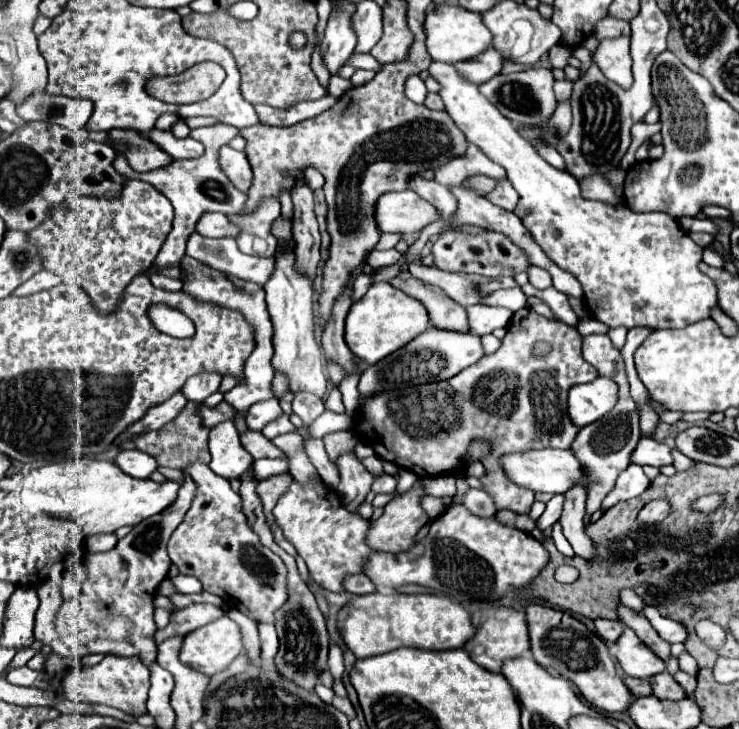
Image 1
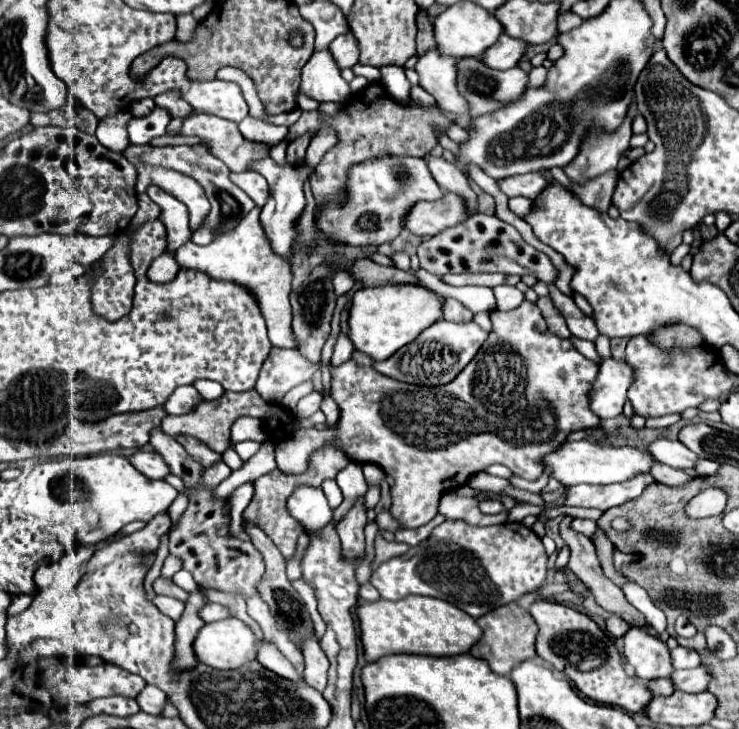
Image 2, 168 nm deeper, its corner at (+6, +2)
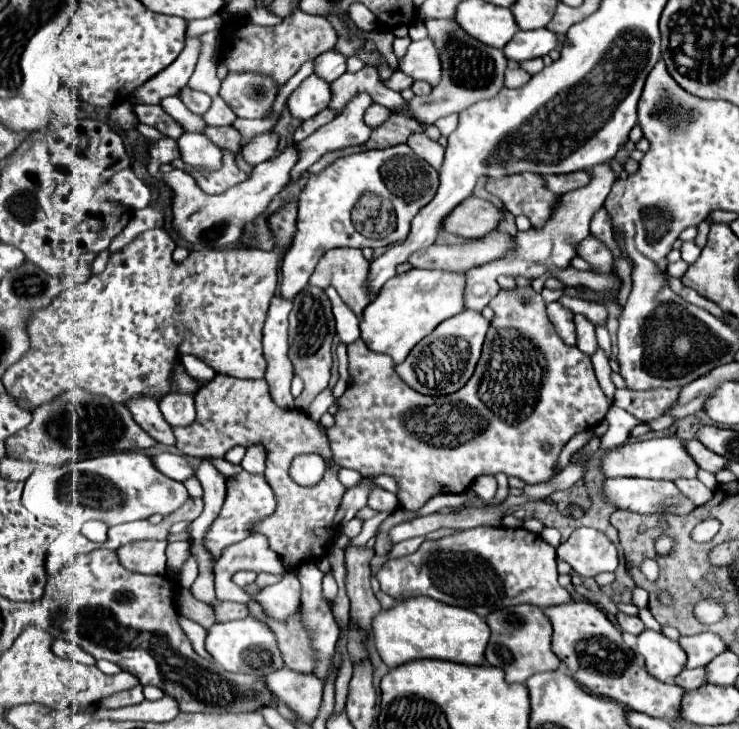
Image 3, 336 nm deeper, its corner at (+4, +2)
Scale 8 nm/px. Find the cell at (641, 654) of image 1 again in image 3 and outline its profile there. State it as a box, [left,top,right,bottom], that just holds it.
[636,629,686,683]

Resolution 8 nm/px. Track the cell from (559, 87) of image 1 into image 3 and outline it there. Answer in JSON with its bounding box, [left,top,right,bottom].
[504,67,530,87]

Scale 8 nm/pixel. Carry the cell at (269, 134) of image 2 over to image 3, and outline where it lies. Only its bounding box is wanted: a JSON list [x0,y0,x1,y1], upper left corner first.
[242,133,278,167]

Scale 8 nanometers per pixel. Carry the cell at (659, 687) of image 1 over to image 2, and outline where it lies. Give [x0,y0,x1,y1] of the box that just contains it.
[670,667,710,693]

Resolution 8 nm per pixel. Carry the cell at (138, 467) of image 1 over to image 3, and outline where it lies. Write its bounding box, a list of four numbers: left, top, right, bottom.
[154,453,194,481]

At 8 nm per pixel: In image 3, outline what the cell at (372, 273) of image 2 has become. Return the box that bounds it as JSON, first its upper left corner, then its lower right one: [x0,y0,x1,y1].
[310,247,372,319]

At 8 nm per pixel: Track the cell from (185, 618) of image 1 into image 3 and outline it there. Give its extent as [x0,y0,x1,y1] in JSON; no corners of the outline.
[214,601,250,621]

